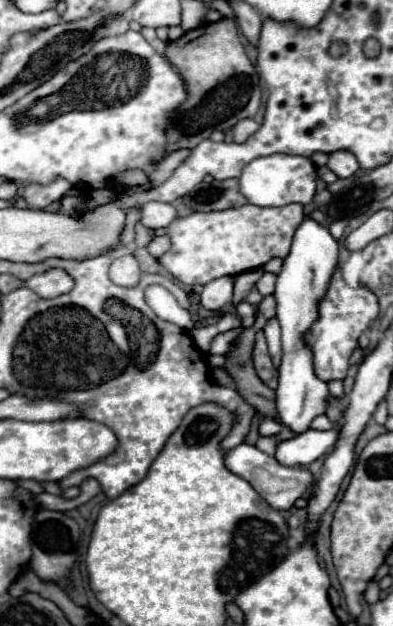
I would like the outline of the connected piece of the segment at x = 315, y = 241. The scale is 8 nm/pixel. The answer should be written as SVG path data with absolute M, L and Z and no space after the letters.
M304 218L294 232L290 254L286 256L284 268L278 274L276 282L276 318L282 326L282 364L278 368L280 380L276 388L276 416L294 434L308 430L310 422L316 416L324 414L324 410L328 408L328 384L314 374L312 352L304 344L302 336L318 318L318 302L324 296L332 272L338 264L338 250L340 244L324 226L320 226L312 218Z

